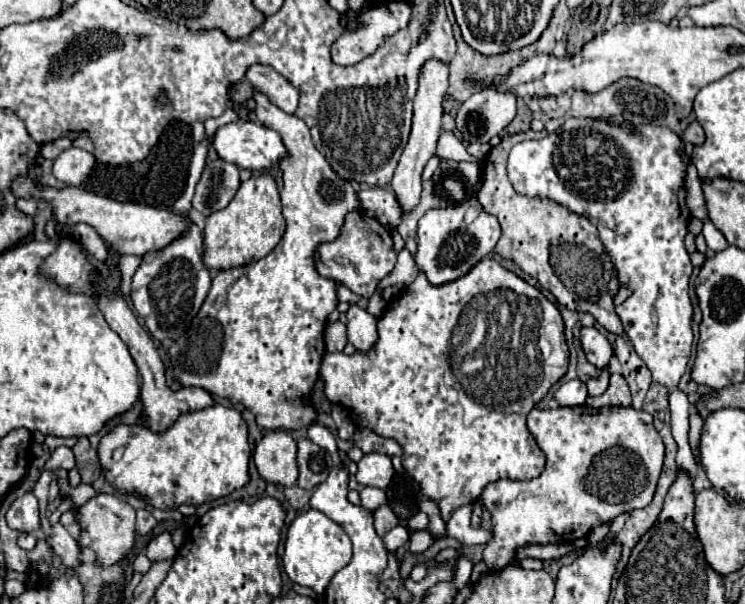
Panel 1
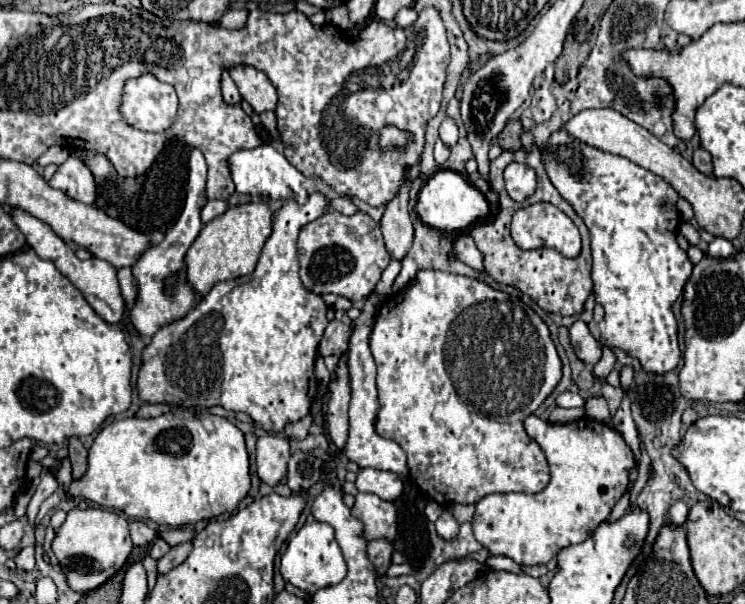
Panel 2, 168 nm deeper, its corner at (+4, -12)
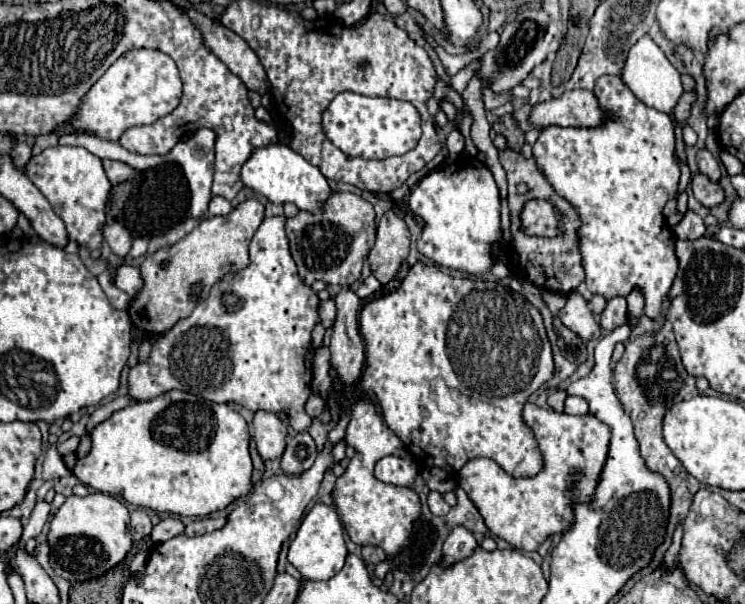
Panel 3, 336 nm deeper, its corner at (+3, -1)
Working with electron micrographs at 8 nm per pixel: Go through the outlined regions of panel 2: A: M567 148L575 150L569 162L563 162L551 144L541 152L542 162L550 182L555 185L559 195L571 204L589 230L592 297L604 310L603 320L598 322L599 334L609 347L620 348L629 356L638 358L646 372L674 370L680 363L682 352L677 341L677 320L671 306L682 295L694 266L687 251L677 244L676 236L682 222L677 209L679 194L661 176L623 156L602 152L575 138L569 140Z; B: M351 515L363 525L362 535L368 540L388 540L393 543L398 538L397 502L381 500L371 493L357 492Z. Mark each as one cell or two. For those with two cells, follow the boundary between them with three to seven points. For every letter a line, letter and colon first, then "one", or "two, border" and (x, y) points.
A: one
B: one

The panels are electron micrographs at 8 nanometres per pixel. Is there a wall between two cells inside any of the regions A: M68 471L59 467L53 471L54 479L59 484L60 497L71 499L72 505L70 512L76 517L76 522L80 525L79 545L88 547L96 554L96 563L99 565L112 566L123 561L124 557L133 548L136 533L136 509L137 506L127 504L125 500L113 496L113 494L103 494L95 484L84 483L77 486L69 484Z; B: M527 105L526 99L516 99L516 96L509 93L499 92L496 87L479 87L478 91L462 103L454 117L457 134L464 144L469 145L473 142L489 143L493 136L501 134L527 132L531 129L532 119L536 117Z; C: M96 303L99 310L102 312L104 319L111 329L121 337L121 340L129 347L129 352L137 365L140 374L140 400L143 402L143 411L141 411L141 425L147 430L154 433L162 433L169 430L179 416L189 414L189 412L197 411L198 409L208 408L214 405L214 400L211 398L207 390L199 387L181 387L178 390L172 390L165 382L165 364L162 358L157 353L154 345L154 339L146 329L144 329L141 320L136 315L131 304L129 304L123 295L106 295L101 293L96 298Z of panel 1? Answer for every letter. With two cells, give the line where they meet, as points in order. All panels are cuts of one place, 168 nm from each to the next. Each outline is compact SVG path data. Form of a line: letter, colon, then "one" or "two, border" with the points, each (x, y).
A: two, border (99, 492), (91, 497), (76, 512), (75, 516)
B: two, border (517, 99), (515, 102), (515, 114), (503, 129), (503, 133)
C: one

